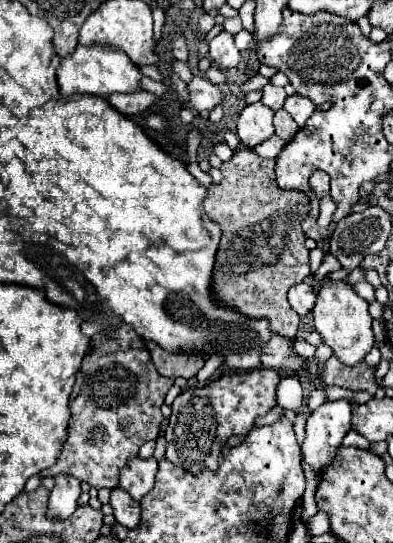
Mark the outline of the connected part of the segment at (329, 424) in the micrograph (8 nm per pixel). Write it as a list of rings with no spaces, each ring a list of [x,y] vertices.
[[[335,400],[335,402],[321,404],[315,412],[309,414],[307,424],[305,424],[305,440],[301,446],[303,462],[309,464],[315,474],[321,476],[331,466],[331,462],[337,454],[337,448],[341,446],[341,440],[345,438],[345,434],[349,430],[351,430],[351,404],[349,404],[349,400]]]

